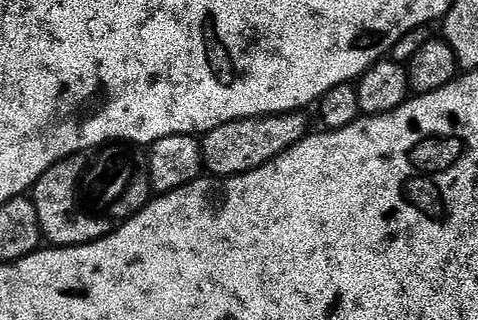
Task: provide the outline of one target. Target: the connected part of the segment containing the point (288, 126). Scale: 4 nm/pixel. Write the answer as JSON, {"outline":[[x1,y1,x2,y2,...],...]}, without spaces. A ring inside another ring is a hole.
{"outline":[[304,111,283,112,280,116,256,116,246,120,227,122,206,132,201,140,201,158,206,173,217,178,243,176,261,168,277,156,291,150,300,140,310,135,309,120]]}

